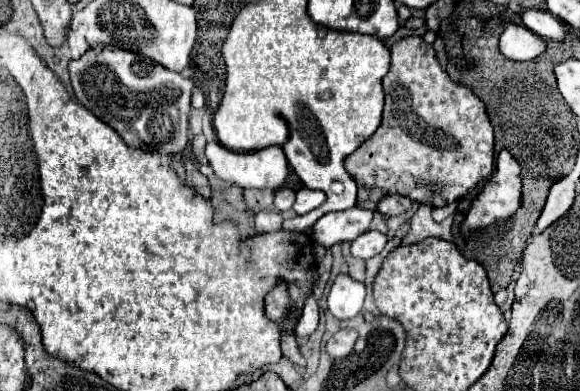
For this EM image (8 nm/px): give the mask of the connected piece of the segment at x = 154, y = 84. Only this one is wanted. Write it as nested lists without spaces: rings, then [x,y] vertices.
[[[112,45],[94,47],[88,49],[80,59],[70,61],[70,81],[74,87],[76,99],[90,109],[98,119],[108,123],[124,141],[128,147],[134,149],[152,149],[156,145],[156,151],[162,155],[182,155],[188,147],[188,117],[190,117],[190,91],[192,81],[182,77],[176,71],[170,71],[162,67],[160,63],[142,57],[132,51],[122,51]]]

